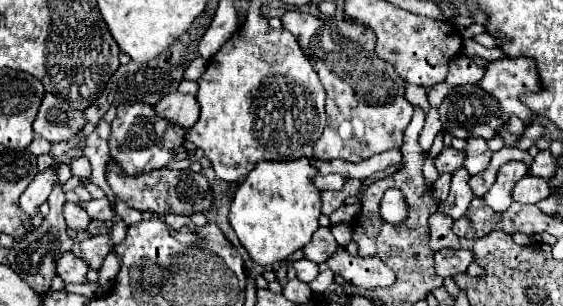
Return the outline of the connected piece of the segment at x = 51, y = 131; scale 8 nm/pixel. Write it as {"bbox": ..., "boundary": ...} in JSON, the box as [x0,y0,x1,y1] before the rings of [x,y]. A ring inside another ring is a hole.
{"bbox":[33,94,85,142],"boundary":[[[45,94],[37,118],[33,122],[35,134],[49,142],[61,142],[75,138],[85,126],[85,114],[69,106],[69,102]]]}

